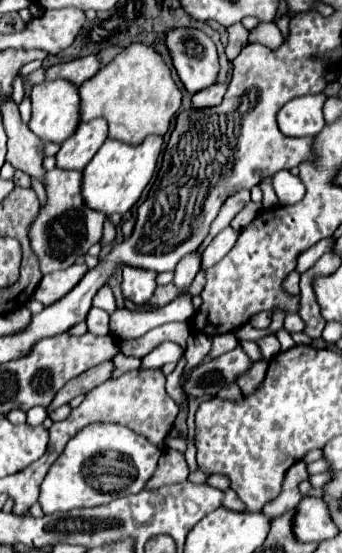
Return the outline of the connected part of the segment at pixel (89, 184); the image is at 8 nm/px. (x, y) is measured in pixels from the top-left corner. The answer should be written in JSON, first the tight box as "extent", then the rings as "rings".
{"extent":[82,135,162,215],"rings":[[[152,135],[144,139],[144,143],[140,145],[128,145],[114,139],[106,139],[104,145],[98,149],[98,153],[82,171],[82,197],[86,207],[104,215],[112,213],[126,215],[140,199],[144,187],[150,183],[158,163],[160,149],[162,149],[162,137],[152,137]]]}

